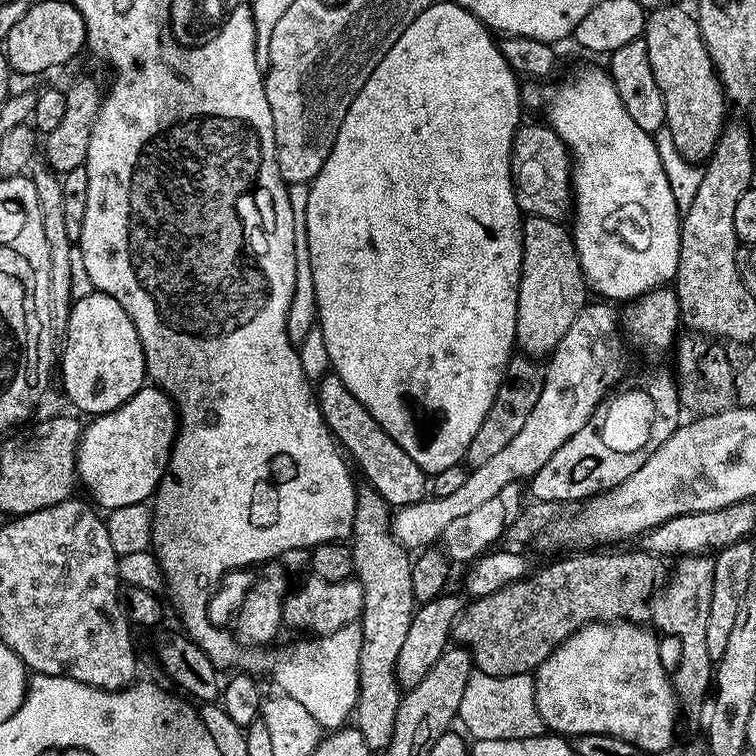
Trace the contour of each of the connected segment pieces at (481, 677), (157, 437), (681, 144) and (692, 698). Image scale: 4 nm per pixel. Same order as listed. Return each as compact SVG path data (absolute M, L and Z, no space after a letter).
M473 670L470 682L466 682L466 691L462 694L458 720L459 723L464 723L463 731L473 741L534 738L543 736L546 732L542 714L538 714L536 681L528 674L491 676Z
M146 384L114 411L93 417L81 431L76 472L95 505L105 511L145 503L163 479L178 431L175 404L163 389Z
M676 4L649 11L642 39L646 42L654 82L662 90L666 132L672 135L677 154L684 160L707 161L726 127L726 104L695 15Z
M711 555L681 556L675 561L676 569L671 569L670 579L657 591L650 601L650 620L661 633L673 636L680 643L680 657L676 660L676 669L670 672L672 689L676 692L676 702L681 713L696 716L700 712L700 703L707 701L714 684L714 661L710 658L710 649L706 646L706 625L710 619L710 598L714 598L714 559Z

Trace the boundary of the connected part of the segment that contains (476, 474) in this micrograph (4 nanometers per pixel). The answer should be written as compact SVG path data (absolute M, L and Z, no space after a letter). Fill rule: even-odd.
M589 302L584 305L574 322L570 322L570 330L562 334L562 342L558 342L552 355L547 357L542 394L538 394L538 403L534 405L534 410L530 410L519 434L483 466L471 469L467 473L469 476L445 496L429 495L392 512L392 537L403 548L423 550L433 547L450 522L473 513L473 509L501 494L510 483L520 484L545 471L550 458L554 458L554 454L558 454L558 450L562 450L562 446L570 442L582 426L586 426L594 410L603 405L609 393L625 379L626 340L622 335L618 312L612 309L615 307L611 303L596 303L600 304Z

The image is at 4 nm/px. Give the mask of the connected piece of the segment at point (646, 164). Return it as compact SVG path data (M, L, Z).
M603 67L584 68L569 80L550 84L525 83L522 104L525 109L544 107L543 119L568 148L572 161L570 200L574 205L570 235L576 243L576 253L589 289L608 302L631 302L650 290L675 281L682 212L679 207L676 209L676 196L672 193L668 172L660 161L660 152L652 141L655 139L630 118L626 106L622 106L622 98L618 98L611 76Z

